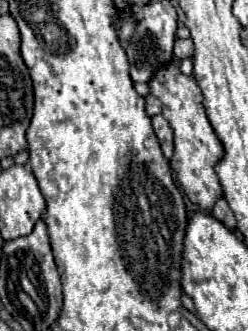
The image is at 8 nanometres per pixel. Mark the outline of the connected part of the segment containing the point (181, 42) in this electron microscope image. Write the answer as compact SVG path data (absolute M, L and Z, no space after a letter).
M177 39L175 41L175 57L181 61L191 55L193 55L193 41L191 39Z

